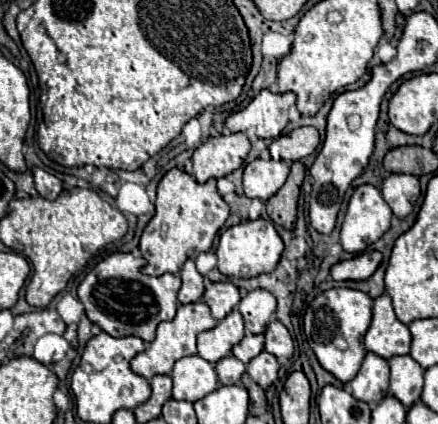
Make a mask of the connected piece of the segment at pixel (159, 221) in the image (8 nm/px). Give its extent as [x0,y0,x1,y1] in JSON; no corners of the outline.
[140,167,228,275]

